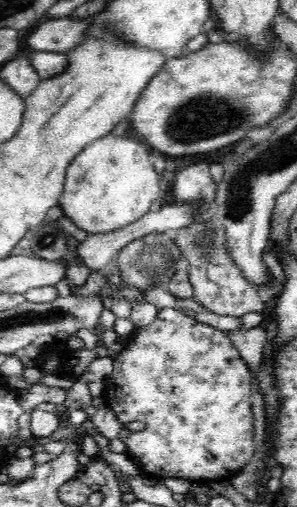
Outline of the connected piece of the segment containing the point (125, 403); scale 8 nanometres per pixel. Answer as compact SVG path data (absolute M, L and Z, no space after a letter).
M163 308L157 312L155 320L146 326L139 328L137 336L132 336L124 349L113 361L113 370L107 380L104 381L105 398L104 411L113 414L120 426L116 436L126 444L126 453L136 462L144 475L152 475L158 480L161 478L186 478L187 480L200 483L208 483L218 479L229 479L233 474L242 469L253 458L253 413L252 413L252 372L247 363L241 358L233 341L226 333L207 326L202 322L184 315L174 308Z

